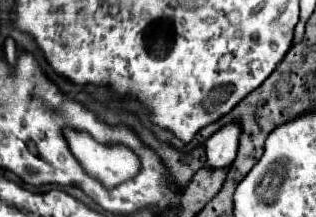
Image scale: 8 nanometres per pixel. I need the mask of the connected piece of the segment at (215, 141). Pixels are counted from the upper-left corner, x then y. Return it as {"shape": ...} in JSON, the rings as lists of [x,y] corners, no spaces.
{"shape":[[[228,125],[214,133],[206,143],[206,167],[208,169],[224,169],[232,165],[236,157],[236,145],[240,137],[240,125]]]}

